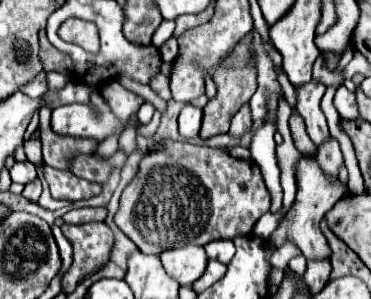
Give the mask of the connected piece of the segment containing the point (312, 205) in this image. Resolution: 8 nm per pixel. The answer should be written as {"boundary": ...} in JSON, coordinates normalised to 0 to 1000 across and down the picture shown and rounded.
{"boundary":[[[827,515],[806,522],[806,535],[795,548],[795,589],[801,589],[801,656],[795,656],[795,676],[790,676],[784,702],[774,709],[768,736],[730,783],[725,803],[741,823],[763,823],[768,809],[784,809],[822,849],[822,863],[881,863],[892,849],[892,836],[881,823],[876,789],[860,769],[860,742],[903,689],[903,676],[930,656],[935,622],[925,622],[919,602],[903,602],[887,582],[876,582],[865,569],[854,528],[849,522],[827,522]]]}

